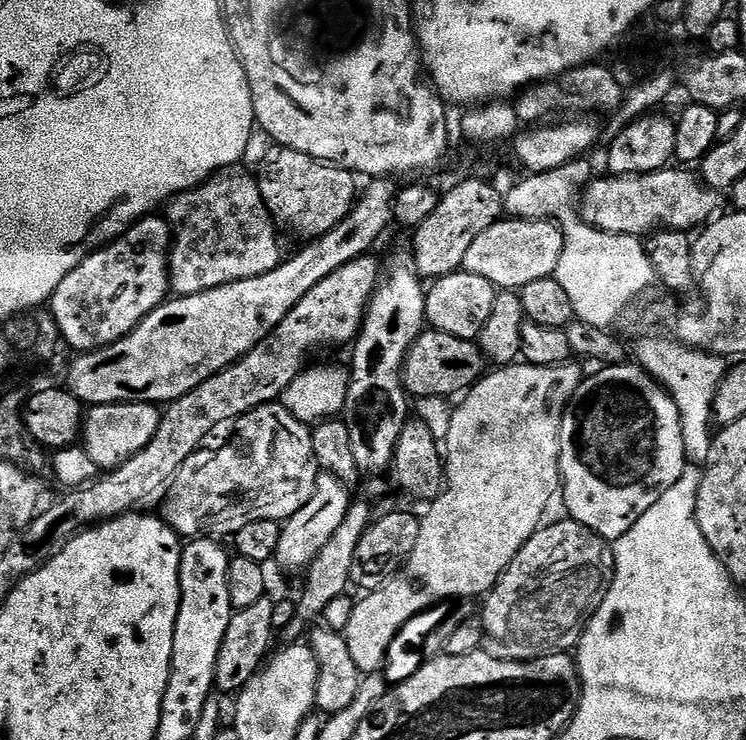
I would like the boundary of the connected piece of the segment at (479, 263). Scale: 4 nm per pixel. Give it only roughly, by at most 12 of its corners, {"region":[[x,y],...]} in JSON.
{"region":[[502,218],[463,271],[497,290],[555,277],[564,235],[551,220]]}

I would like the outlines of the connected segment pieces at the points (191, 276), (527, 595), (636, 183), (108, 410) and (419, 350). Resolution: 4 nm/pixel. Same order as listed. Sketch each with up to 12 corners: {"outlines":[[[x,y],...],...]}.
{"outlines":[[[225,170],[166,205],[170,288],[282,263],[257,177]],[[541,527],[491,592],[486,650],[568,654],[606,602],[613,545]],[[667,166],[593,179],[582,215],[598,230],[644,238],[691,233],[721,193]],[[155,404],[87,409],[82,447],[97,469],[125,464],[156,437]],[[426,330],[406,364],[413,397],[464,394],[486,375],[476,340]]]}

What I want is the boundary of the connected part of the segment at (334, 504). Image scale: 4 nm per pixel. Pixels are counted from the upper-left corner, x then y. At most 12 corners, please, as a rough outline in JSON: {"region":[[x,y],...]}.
{"region":[[321,471],[316,492],[283,525],[275,555],[312,567],[338,534],[354,496]]}

